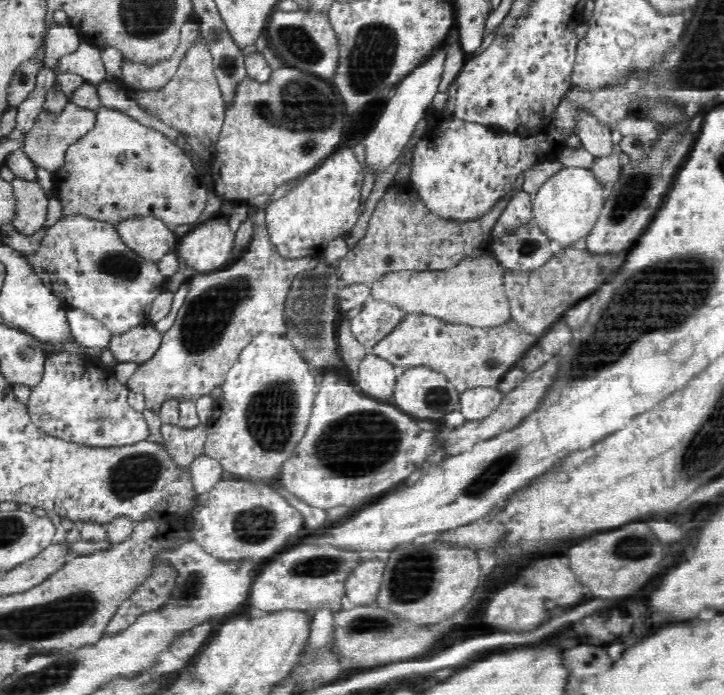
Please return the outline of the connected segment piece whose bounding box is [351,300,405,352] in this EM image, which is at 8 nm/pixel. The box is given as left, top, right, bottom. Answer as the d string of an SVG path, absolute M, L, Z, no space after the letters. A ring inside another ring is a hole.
M371 300L351 320L352 339L371 352L393 332L404 315L405 312Z

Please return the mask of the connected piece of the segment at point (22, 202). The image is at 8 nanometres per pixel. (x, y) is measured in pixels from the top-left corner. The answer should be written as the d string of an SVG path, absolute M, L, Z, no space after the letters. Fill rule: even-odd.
M15 177L11 183L16 192L16 200L18 200L18 218L12 227L22 236L30 238L45 225L48 197L35 180Z

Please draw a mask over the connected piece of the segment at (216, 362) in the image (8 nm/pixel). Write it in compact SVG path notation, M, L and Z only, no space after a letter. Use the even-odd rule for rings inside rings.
M256 210L258 232L244 256L229 269L215 274L192 273L185 306L177 309L176 324L164 336L162 349L150 362L140 364L125 382L126 390L145 396L146 409L159 413L168 399L196 400L226 382L228 373L246 346L258 334L286 336L286 304L294 282L320 266L320 258L290 260L279 254L268 232L266 214Z

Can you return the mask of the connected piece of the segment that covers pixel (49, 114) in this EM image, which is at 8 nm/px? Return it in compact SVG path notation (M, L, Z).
M68 101L57 113L44 107L38 116L33 118L32 126L23 134L22 150L30 160L42 168L55 171L64 162L66 149L84 136L95 123L96 109L82 108Z

